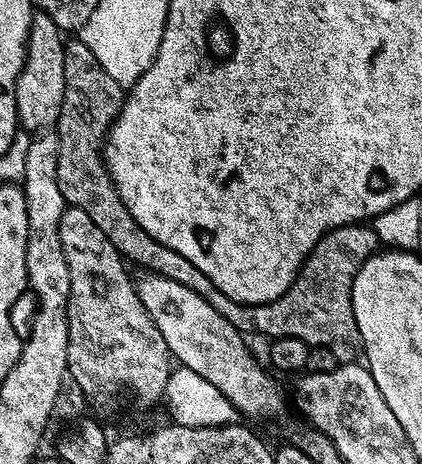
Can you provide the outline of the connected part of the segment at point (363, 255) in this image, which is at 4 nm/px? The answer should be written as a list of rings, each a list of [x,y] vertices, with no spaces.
[[[80,39],[66,41],[64,83],[66,84],[64,103],[60,107],[56,126],[60,143],[60,155],[56,159],[56,179],[60,183],[60,195],[64,195],[67,206],[80,207],[80,211],[85,211],[91,217],[92,223],[96,223],[96,227],[100,227],[100,231],[104,231],[104,235],[108,235],[108,243],[112,243],[112,247],[116,247],[116,251],[122,258],[131,266],[139,265],[139,270],[159,273],[161,277],[176,279],[176,283],[184,283],[184,287],[196,291],[204,299],[208,299],[208,303],[212,303],[212,307],[216,307],[216,311],[220,311],[220,315],[229,319],[239,331],[251,329],[254,333],[263,333],[266,339],[275,337],[300,339],[304,344],[315,349],[332,351],[332,355],[336,355],[336,359],[340,363],[354,363],[359,360],[362,340],[360,331],[356,327],[356,319],[352,315],[352,279],[356,279],[356,271],[360,271],[362,264],[380,249],[379,239],[369,224],[345,225],[339,229],[333,229],[331,233],[324,234],[316,243],[314,250],[306,256],[306,261],[299,269],[292,287],[288,287],[288,291],[284,295],[280,295],[280,299],[267,305],[237,305],[235,301],[224,296],[204,274],[196,271],[196,267],[192,267],[192,263],[188,263],[188,259],[184,259],[184,255],[176,255],[176,251],[164,247],[164,243],[156,243],[156,239],[152,239],[152,235],[148,235],[148,231],[144,231],[144,227],[140,227],[140,223],[136,223],[136,219],[132,219],[132,215],[128,215],[128,207],[124,207],[116,187],[112,183],[110,172],[106,170],[104,160],[104,142],[107,133],[110,132],[110,126],[113,125],[122,109],[124,89],[123,86],[116,83],[116,79],[112,79],[112,75],[108,75],[108,71],[104,71],[104,67],[100,67],[100,63],[96,63],[96,57],[92,55],[92,51],[88,51],[88,47],[84,47],[84,43]]]

